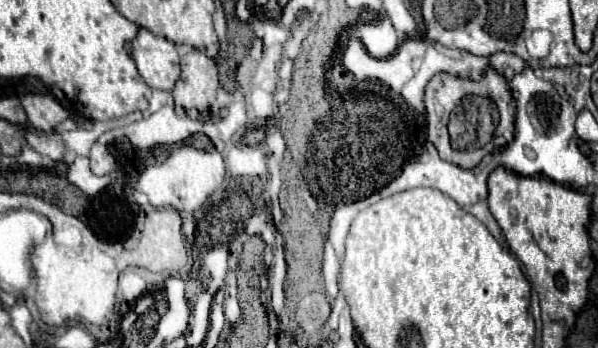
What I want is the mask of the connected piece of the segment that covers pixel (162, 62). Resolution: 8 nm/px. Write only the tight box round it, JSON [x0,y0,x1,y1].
[125,29,195,91]

